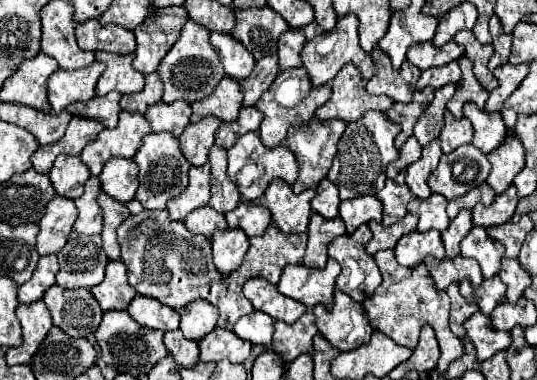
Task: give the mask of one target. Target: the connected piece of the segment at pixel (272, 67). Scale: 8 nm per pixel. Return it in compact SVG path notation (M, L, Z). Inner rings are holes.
M265 55L255 63L255 69L249 77L241 79L241 91L243 91L243 105L255 105L257 99L271 87L275 75L279 73L277 55Z

